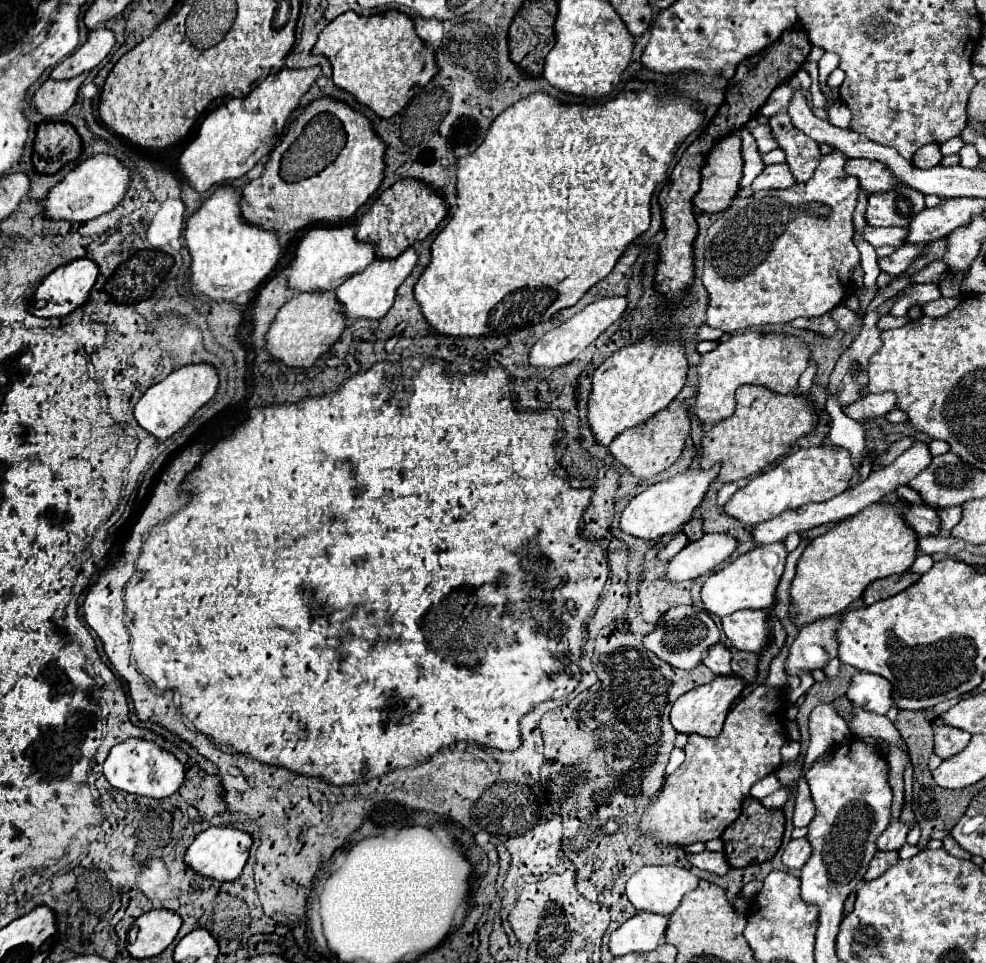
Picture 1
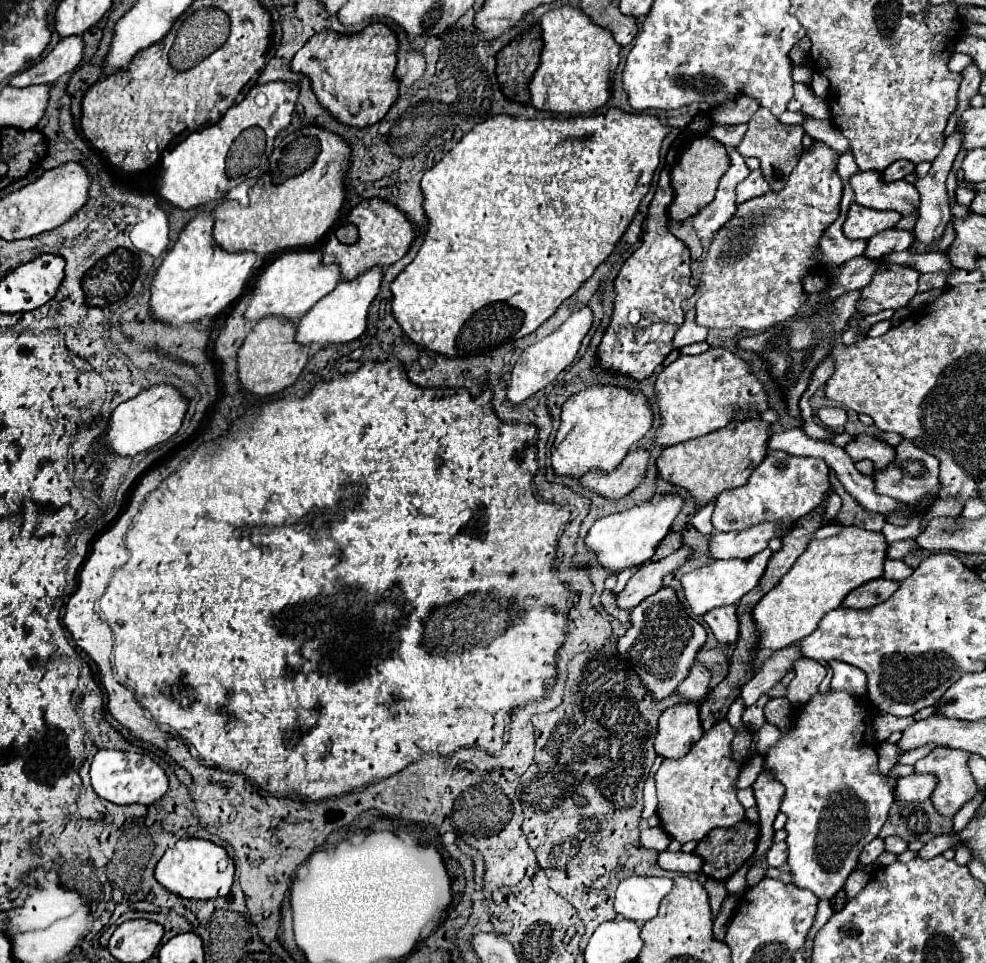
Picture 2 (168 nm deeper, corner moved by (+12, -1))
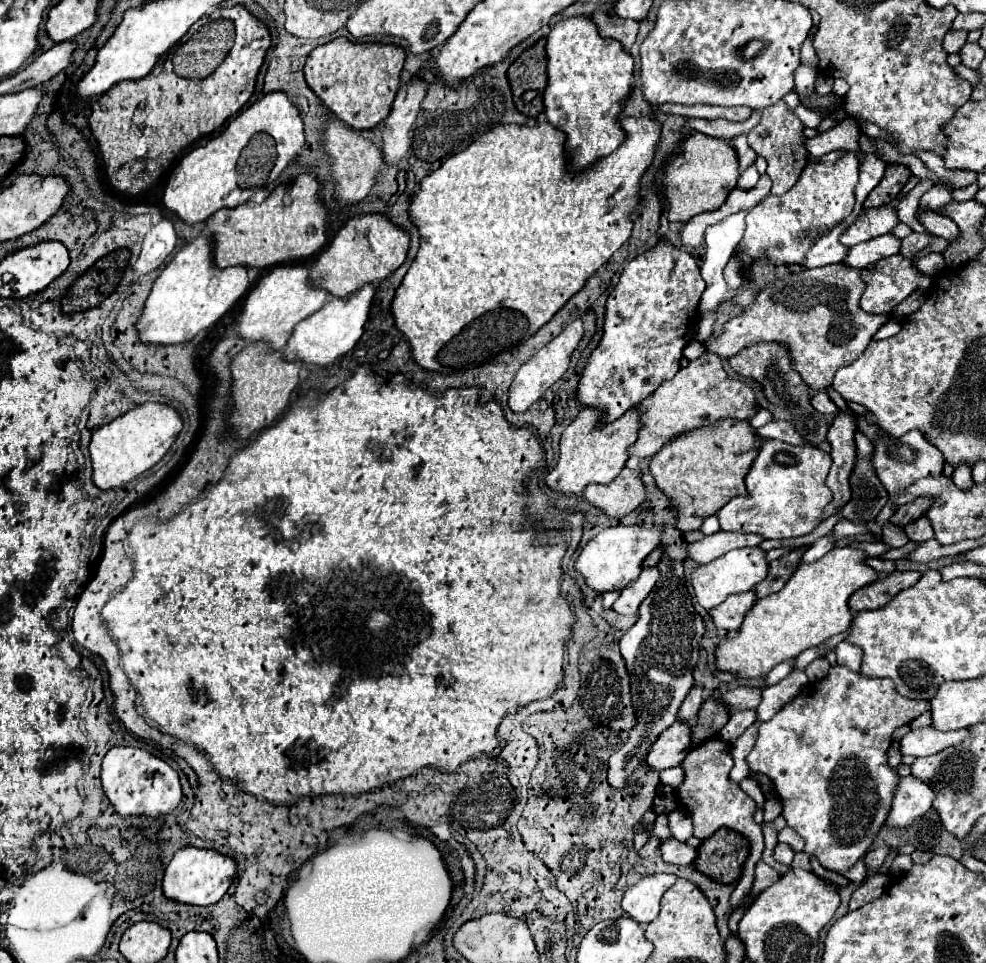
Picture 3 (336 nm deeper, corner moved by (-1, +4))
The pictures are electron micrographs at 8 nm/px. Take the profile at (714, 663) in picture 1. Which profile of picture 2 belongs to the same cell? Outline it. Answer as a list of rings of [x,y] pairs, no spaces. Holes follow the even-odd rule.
[[[694,664],[690,668],[690,674],[678,686],[678,692],[686,702],[702,702],[702,698],[706,698],[708,694],[708,682],[710,682],[710,672],[704,666]]]

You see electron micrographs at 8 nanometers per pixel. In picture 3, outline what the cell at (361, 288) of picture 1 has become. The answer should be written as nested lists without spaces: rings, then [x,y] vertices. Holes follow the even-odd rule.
[[[365,285],[359,291],[347,295],[347,297],[331,297],[317,313],[303,319],[295,329],[291,339],[285,345],[285,359],[293,361],[299,359],[303,363],[315,363],[315,365],[329,365],[337,357],[345,355],[349,349],[355,347],[355,343],[365,333],[365,323],[369,321],[371,303],[377,293],[375,285]]]

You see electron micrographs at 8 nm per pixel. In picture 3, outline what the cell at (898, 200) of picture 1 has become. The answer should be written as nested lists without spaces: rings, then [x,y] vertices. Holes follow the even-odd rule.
[[[879,205],[879,207],[863,209],[863,213],[857,217],[857,221],[841,235],[841,241],[843,241],[843,245],[853,247],[853,245],[869,241],[873,237],[891,233],[897,223],[899,223],[899,217],[897,217],[897,209],[893,205]]]

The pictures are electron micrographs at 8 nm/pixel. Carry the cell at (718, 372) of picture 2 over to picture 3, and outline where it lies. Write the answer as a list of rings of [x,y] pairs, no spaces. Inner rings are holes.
[[[703,353],[699,359],[689,361],[687,367],[681,367],[673,379],[659,385],[653,393],[653,403],[643,415],[643,429],[639,431],[635,445],[629,449],[629,455],[653,457],[667,441],[683,433],[701,429],[703,425],[713,425],[723,417],[751,419],[757,411],[759,403],[755,391],[747,383],[727,377],[721,359],[715,357],[715,353]]]

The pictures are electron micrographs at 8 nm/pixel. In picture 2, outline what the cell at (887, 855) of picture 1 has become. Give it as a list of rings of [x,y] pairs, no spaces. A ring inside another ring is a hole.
[[[860,870],[852,872],[850,878],[846,880],[846,886],[844,886],[848,900],[852,900],[852,898],[868,884],[868,880],[870,880],[870,874],[864,874],[864,872],[860,872]]]

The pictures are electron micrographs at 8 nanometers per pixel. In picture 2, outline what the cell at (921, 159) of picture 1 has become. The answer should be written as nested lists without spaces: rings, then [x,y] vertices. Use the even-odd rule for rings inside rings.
[[[898,160],[896,164],[892,164],[890,168],[886,168],[882,172],[882,180],[884,182],[894,182],[894,180],[902,180],[904,176],[912,174],[914,172],[914,164],[912,162],[906,162],[906,160]]]

